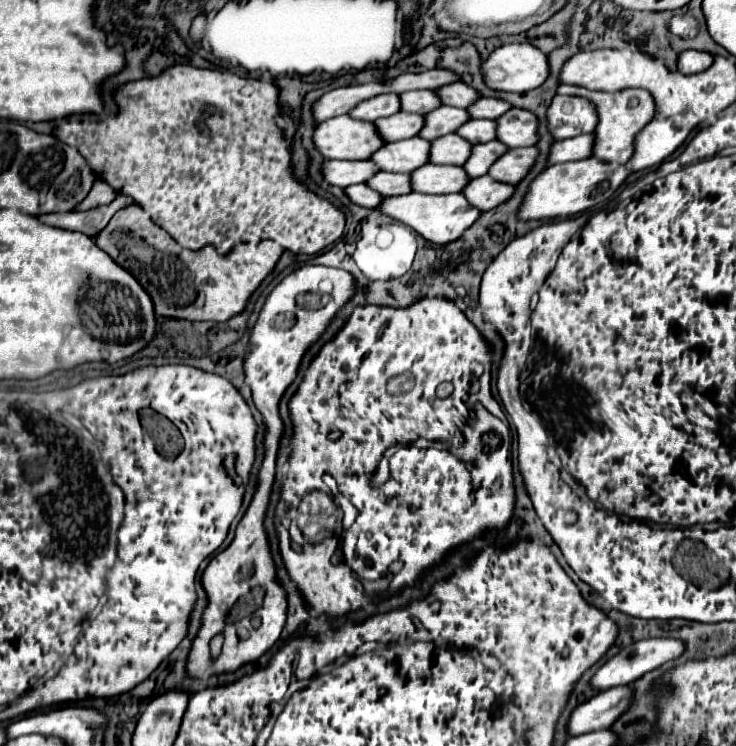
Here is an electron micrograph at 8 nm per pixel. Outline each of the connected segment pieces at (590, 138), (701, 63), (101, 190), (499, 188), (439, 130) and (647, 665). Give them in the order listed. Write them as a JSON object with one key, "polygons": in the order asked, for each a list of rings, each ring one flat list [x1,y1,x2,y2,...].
{"polygons":[[[593,133,557,141,557,143,551,147,549,165,553,165,553,163,565,163,565,161,587,159,587,157,593,155,593,145,595,145,595,135,593,135]],[[689,49,689,51,683,51,679,55,677,69,679,69,679,73,689,75,689,73,699,73,699,71,709,69,711,63,713,63,713,55,711,53,703,53,703,51]],[[97,179,95,185,93,185,93,189,91,189,91,193,87,195,87,199,85,199,77,209,79,209,79,211,85,211,85,209,97,207,97,205,107,205,107,203,113,201,113,197,115,197,113,189,111,189,105,181]],[[489,175,473,179,471,187,467,187,467,191,463,191,467,201,475,203,475,207,479,207,483,211,491,211,491,209,499,207,501,203,511,199,513,193,515,193,515,185,495,181]],[[443,105,443,107,439,107,439,109,435,109,435,111,431,111,427,115,427,127,423,127,423,131,419,133,419,137,433,141,437,137,455,133,467,121,471,121,469,111]],[[651,637,637,641,621,649,613,659,609,659,593,677,593,685,599,689,609,689,615,685,627,685,643,677,645,673,679,659,687,645,681,639]]]}

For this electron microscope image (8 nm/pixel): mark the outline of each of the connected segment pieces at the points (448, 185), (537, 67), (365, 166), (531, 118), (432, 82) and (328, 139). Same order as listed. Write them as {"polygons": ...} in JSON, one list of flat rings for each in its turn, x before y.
{"polygons":[[[427,165,411,173,415,189,419,193,461,193,471,177,463,167,457,165]],[[531,43,501,45,483,63,483,73,495,91,531,91,549,77,549,59]],[[327,161,323,175,331,185,349,187,355,183,365,183,379,173,373,161]],[[513,109,499,117,499,141,509,147,531,147,539,141,539,119,527,109]],[[429,69,423,73,403,73,395,79,391,79,391,91,403,93,407,89,435,89,443,85,451,85,461,81,457,73,451,73,449,69]],[[341,115,341,117,335,117,335,119,323,121,313,131,311,139,327,159,371,159,371,155,385,145,383,137,377,133,375,123,351,119,349,115]]]}

